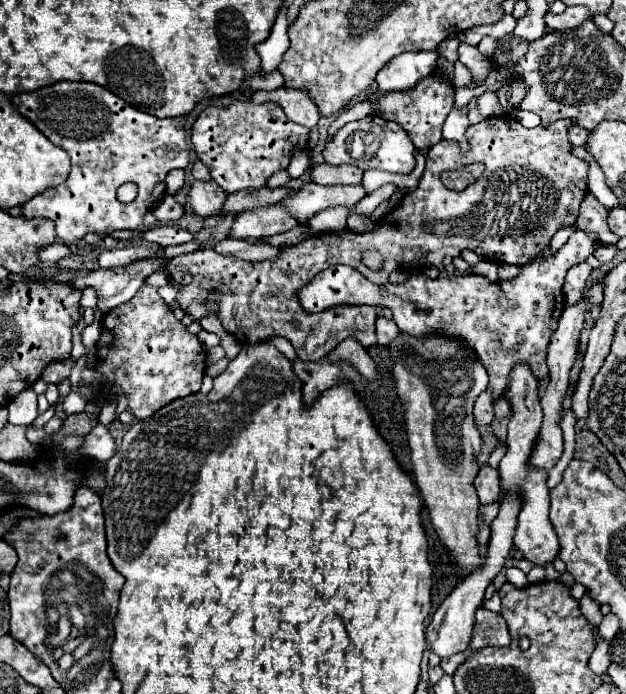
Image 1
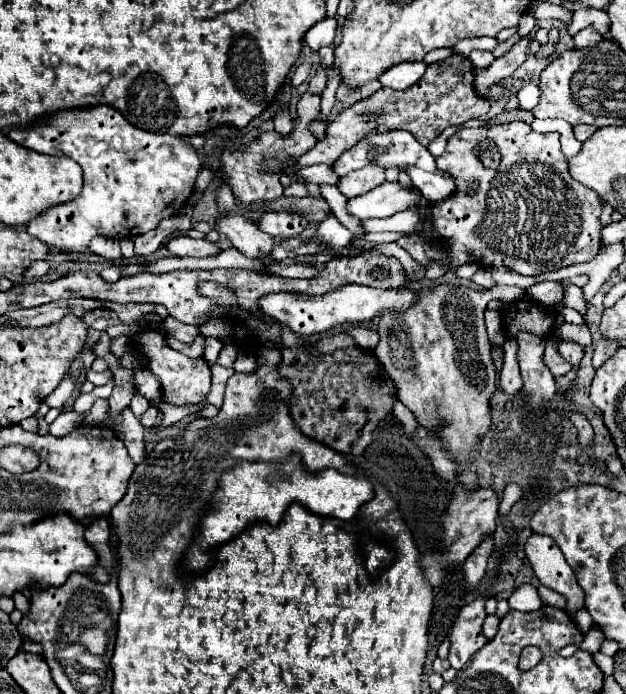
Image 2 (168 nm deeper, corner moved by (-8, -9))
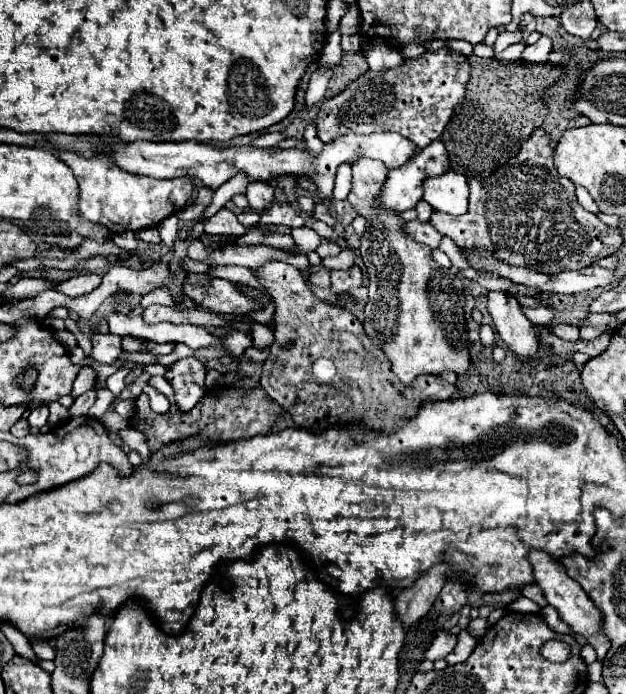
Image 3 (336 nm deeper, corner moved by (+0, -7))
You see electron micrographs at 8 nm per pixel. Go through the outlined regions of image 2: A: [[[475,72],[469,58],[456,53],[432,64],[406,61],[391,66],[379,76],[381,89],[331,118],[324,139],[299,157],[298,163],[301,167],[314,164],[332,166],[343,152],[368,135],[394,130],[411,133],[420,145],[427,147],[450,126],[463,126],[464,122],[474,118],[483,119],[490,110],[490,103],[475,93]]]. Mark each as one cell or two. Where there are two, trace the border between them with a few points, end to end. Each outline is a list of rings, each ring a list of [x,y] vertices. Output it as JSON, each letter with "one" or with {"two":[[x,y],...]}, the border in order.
{"A":{"two":[[428,64],[421,77],[412,85],[404,89],[394,89],[388,86],[382,87]]}}

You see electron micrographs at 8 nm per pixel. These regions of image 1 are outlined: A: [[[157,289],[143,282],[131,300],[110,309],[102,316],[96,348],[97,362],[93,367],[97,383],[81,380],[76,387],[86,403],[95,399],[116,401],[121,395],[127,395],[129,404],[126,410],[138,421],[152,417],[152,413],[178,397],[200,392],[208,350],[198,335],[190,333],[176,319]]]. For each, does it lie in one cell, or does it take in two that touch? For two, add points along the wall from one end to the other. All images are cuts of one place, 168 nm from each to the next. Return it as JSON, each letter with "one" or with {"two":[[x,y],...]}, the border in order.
{"A":"one"}

